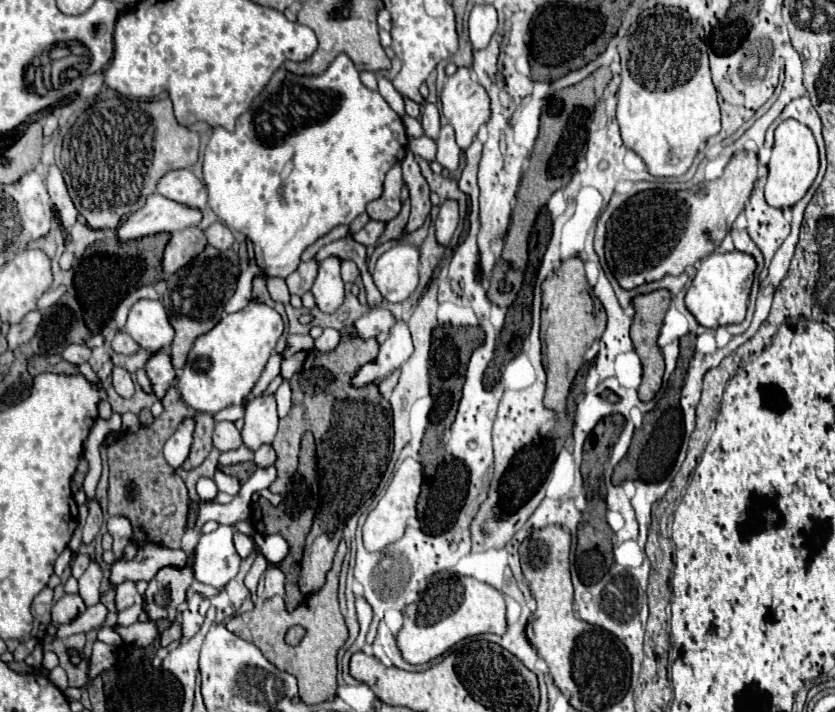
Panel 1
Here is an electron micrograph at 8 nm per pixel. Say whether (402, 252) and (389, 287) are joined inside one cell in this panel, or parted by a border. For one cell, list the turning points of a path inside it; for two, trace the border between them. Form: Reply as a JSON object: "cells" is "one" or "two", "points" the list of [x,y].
{"cells":"one","points":[[397,270]]}

